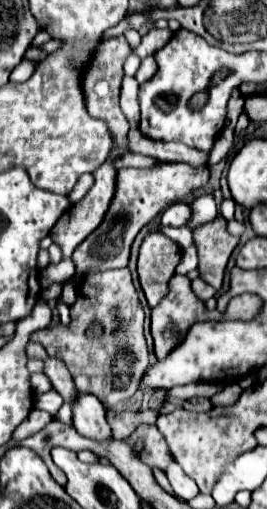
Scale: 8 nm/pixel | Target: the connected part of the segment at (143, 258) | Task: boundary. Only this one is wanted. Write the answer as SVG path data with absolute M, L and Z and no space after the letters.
M149 233L139 249L137 273L149 307L167 297L169 279L181 261L181 249L163 233Z

